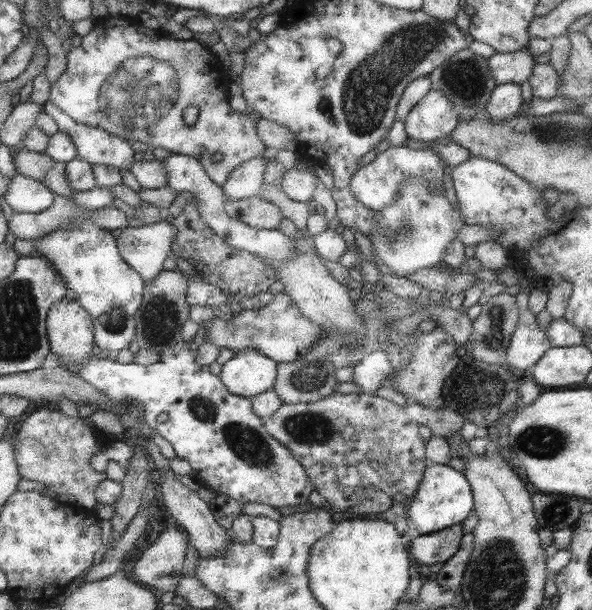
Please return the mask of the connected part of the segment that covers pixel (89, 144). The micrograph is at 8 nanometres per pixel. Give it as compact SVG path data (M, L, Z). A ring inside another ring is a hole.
M50 99L44 108L57 121L61 132L68 134L78 146L78 159L91 165L103 164L117 170L129 170L134 155L130 142L113 136L100 126L77 122L64 110L57 108Z

